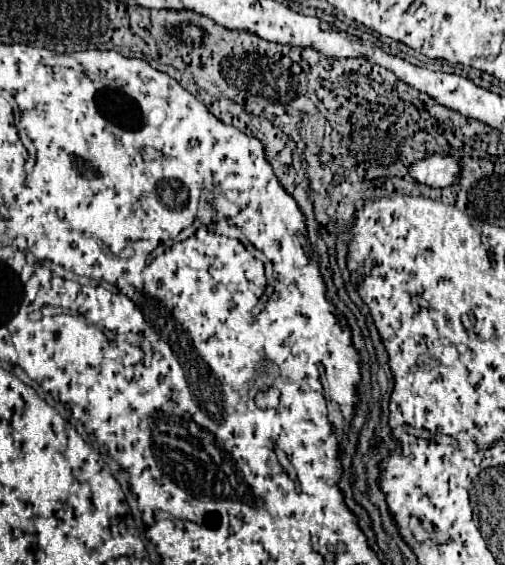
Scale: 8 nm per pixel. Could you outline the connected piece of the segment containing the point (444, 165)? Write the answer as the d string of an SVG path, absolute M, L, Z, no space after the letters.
M431 153L409 167L409 173L415 181L435 189L457 185L461 179L461 171L463 165L459 163L457 157L441 153Z

